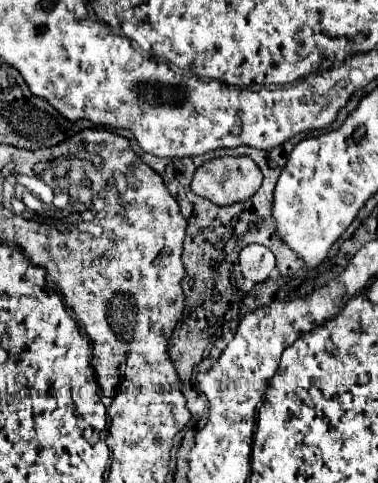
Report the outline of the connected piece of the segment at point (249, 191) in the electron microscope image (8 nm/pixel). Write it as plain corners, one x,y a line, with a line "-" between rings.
230,156
207,161
209,173
199,167
193,175
193,191
215,205
247,201
263,181
259,167
247,156

